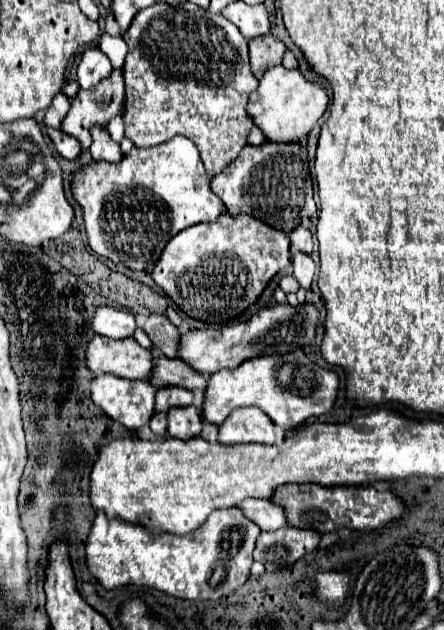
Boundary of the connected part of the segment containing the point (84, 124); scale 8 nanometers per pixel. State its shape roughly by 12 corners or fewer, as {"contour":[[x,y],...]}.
{"contour":[[122,71],[94,91],[78,91],[60,131],[92,143],[90,127],[122,111]]}

